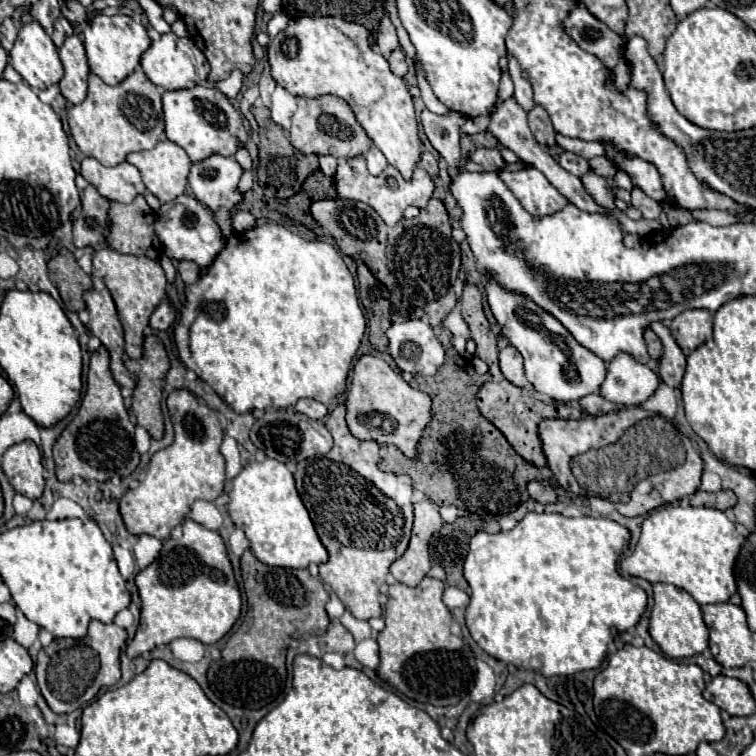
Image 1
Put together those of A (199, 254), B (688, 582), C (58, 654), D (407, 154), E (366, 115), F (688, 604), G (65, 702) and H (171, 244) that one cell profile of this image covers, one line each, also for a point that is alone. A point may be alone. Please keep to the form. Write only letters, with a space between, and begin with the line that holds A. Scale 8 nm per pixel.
A H
B
C G
D E
F

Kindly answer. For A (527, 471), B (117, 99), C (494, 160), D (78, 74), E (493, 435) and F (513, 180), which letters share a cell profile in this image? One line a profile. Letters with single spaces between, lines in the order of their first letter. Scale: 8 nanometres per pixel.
A E
B
C
D
F

